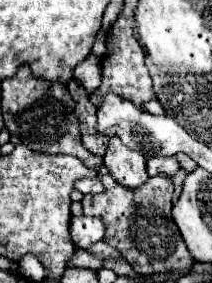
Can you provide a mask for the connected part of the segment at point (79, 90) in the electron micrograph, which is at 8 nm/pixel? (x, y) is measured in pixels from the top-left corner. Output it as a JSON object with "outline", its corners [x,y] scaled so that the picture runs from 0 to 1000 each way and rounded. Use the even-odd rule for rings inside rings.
{"outline":[[[325,279],[325,293],[316,293],[316,314],[325,314],[325,329],[335,329],[335,343],[354,350],[354,364],[363,364],[363,385],[354,385],[354,399],[363,399],[363,413],[373,413],[373,435],[387,452],[387,481],[401,473],[443,477],[458,488],[458,502],[472,516],[486,509],[500,512],[514,488],[491,477],[467,477],[443,463],[448,449],[448,392],[458,392],[458,378],[420,357],[420,329],[401,322],[401,307],[363,286],[363,279]]]}

